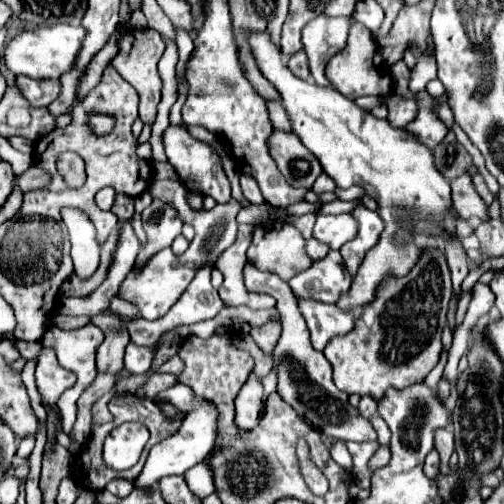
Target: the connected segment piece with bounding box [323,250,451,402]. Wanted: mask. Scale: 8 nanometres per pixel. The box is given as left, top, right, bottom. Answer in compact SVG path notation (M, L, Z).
M431 250L431 254L423 254L423 258L419 258L415 270L411 270L407 278L395 278L395 282L383 282L383 290L379 290L379 298L371 304L371 310L375 312L375 320L369 326L365 322L359 322L359 326L355 326L355 330L347 334L347 338L333 338L323 350L325 358L333 366L335 386L345 394L371 396L375 402L379 402L389 388L405 390L407 386L423 382L441 356L441 348L443 348L441 332L447 322L445 314L447 314L449 300L451 300L451 274L447 268L445 254L439 254L439 250Z

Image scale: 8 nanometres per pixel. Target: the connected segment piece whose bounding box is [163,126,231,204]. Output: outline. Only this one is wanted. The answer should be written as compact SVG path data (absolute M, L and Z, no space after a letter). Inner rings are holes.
M171 126L163 132L163 146L165 146L165 156L167 156L169 164L175 166L175 170L187 190L199 192L203 196L213 196L219 204L227 204L231 200L229 180L223 172L219 156L213 152L213 148L209 144L195 140L185 128Z

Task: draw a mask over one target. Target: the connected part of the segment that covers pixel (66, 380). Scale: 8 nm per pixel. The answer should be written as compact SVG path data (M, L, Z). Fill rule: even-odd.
M43 348L41 356L39 356L39 364L37 364L37 388L39 394L43 398L43 406L51 408L57 414L57 432L61 430L61 418L59 418L59 408L57 408L57 400L59 396L71 388L75 384L75 374L65 370L59 362L57 362L57 354L51 348Z

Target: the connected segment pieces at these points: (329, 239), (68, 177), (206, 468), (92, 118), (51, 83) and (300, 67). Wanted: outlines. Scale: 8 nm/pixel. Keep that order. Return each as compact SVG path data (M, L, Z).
M319 214L313 228L313 238L333 250L339 250L345 242L355 238L355 218L351 218L351 214Z
M64 152L57 160L57 169L72 188L82 186L86 180L85 163L79 154Z
M207 462L195 464L191 470L185 472L185 478L187 478L189 490L195 490L195 496L199 496L199 498L205 498L205 496L215 492L213 470L211 470L211 466Z
M91 112L91 114L87 116L87 126L89 126L95 134L99 134L99 136L105 136L105 134L107 134L107 128L111 128L111 122L115 122L115 118L109 116L109 114Z
M17 76L17 86L31 106L49 106L59 96L59 80L33 80Z
M303 50L295 52L295 54L293 54L291 58L289 58L287 66L291 68L291 72L299 74L299 78L303 78L303 80L307 80L307 78L309 78L309 66L307 66L307 56L305 56L305 52L303 52Z

